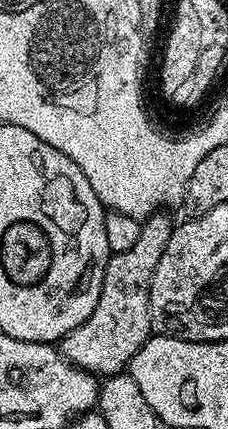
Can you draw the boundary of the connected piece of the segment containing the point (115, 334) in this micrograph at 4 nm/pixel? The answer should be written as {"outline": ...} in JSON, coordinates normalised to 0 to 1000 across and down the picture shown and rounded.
{"outline":[[[693,490],[667,503],[649,503],[614,527],[605,555],[588,562],[588,573],[570,583],[496,587],[474,599],[456,636],[447,639],[447,685],[430,685],[430,713],[412,713],[412,732],[360,751],[307,779],[276,783],[254,797],[254,818],[268,830],[298,837],[329,858],[368,860],[373,869],[404,867],[434,881],[531,874],[575,851],[588,825],[654,783],[671,781],[667,734],[658,732],[658,657],[675,648],[675,629],[711,601],[711,590],[728,585],[728,571],[746,564],[746,545],[763,529],[763,513],[737,506],[741,497]]]}

